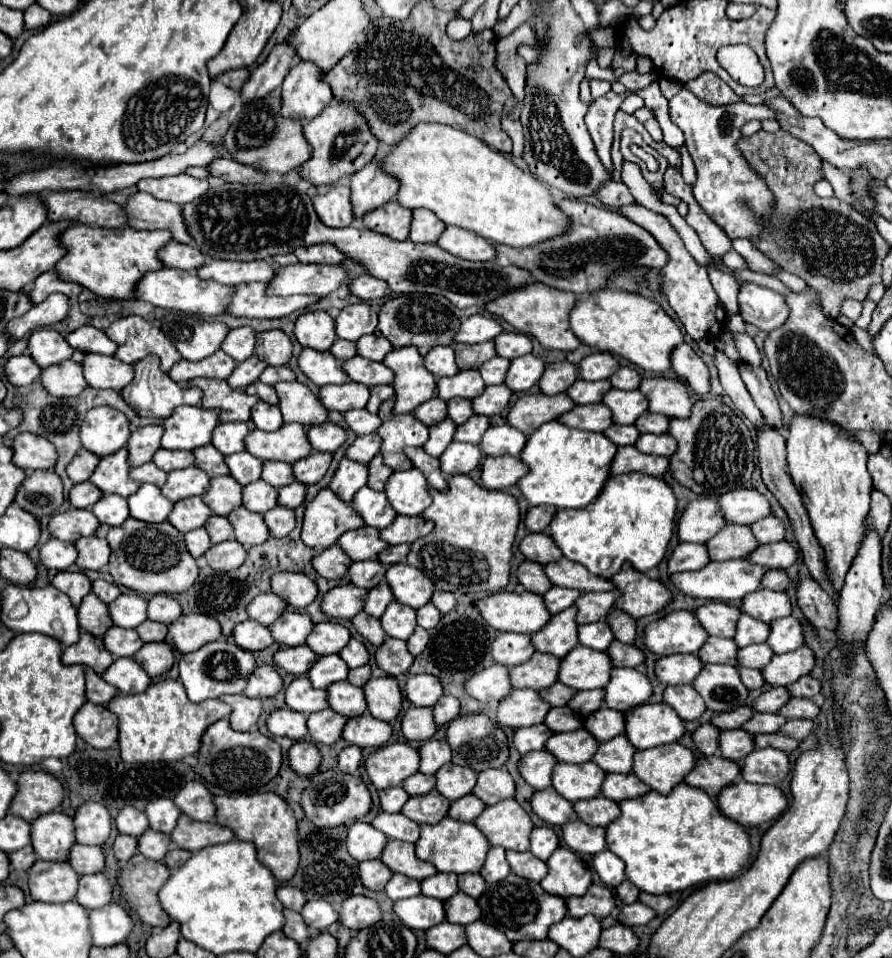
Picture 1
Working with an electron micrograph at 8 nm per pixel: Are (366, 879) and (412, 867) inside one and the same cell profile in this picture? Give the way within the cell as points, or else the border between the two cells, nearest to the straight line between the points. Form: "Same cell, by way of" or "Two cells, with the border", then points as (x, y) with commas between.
Two cells, with the border (379, 858), (382, 861), (382, 864), (385, 864), (386, 868), (389, 868), (394, 874)

